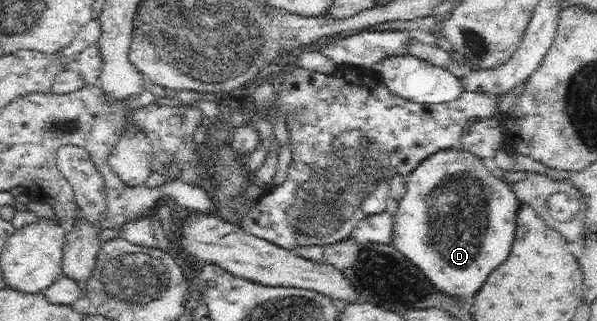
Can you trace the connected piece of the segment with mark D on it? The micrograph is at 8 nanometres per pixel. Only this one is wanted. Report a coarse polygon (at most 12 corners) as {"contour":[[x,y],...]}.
{"contour":[[445,147],[408,175],[392,244],[473,295],[511,251],[519,203]]}

